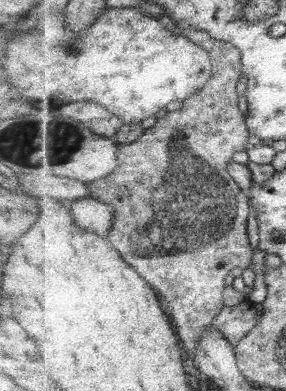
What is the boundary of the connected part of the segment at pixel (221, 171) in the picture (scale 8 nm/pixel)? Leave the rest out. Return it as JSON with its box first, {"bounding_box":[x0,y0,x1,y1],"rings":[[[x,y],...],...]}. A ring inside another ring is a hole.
{"bounding_box":[89,27,256,361],"rings":[[[185,27],[183,28],[183,30],[184,30],[183,34],[187,38],[192,39],[192,41],[196,42],[199,46],[205,47],[205,50],[208,50],[209,53],[212,54],[212,61],[213,61],[212,80],[209,80],[209,82],[207,82],[207,85],[199,93],[193,94],[193,96],[189,96],[187,100],[183,101],[183,105],[181,108],[175,111],[167,112],[167,114],[164,117],[161,117],[160,119],[158,119],[155,122],[155,124],[152,126],[152,128],[147,129],[146,133],[143,134],[143,136],[139,137],[139,139],[137,139],[135,142],[132,142],[131,144],[125,144],[125,145],[120,144],[120,164],[117,165],[117,169],[113,171],[113,174],[121,174],[121,176],[123,176],[123,184],[125,184],[125,182],[127,182],[127,184],[133,184],[133,182],[141,182],[141,184],[143,184],[143,188],[153,188],[153,190],[149,190],[149,192],[151,192],[151,196],[139,196],[141,200],[137,200],[137,196],[129,196],[131,200],[127,200],[127,202],[133,202],[133,204],[131,204],[131,208],[149,208],[149,210],[151,210],[153,214],[149,214],[149,218],[121,218],[121,216],[123,216],[123,214],[121,214],[121,204],[123,204],[123,202],[119,200],[121,196],[117,196],[115,192],[117,192],[117,190],[119,190],[119,192],[125,192],[125,190],[127,190],[129,186],[123,186],[123,184],[121,184],[121,186],[117,186],[117,182],[115,182],[115,184],[109,184],[109,186],[107,186],[107,184],[97,184],[96,182],[93,182],[93,183],[89,183],[89,190],[91,190],[91,195],[93,198],[99,198],[99,196],[101,196],[101,198],[99,198],[101,202],[107,202],[107,204],[111,204],[111,206],[115,208],[115,219],[113,219],[113,227],[111,227],[111,231],[109,231],[109,234],[107,236],[109,240],[113,240],[113,238],[115,238],[115,232],[117,232],[117,220],[123,220],[123,222],[121,222],[121,226],[123,226],[123,228],[127,228],[127,230],[131,232],[131,234],[129,234],[129,238],[127,238],[125,242],[121,242],[121,244],[117,244],[117,242],[112,242],[112,243],[114,244],[115,248],[119,248],[119,246],[121,246],[121,248],[123,248],[123,246],[127,246],[127,248],[129,248],[129,252],[127,252],[127,254],[124,254],[127,262],[129,262],[129,264],[131,264],[138,271],[140,271],[140,276],[145,281],[147,281],[148,284],[151,285],[153,289],[155,289],[157,292],[159,292],[162,295],[161,301],[165,304],[166,310],[170,313],[170,318],[173,318],[174,326],[177,326],[177,334],[181,335],[182,345],[185,346],[186,353],[190,354],[190,357],[191,357],[190,359],[194,361],[194,350],[196,350],[196,347],[200,345],[200,341],[201,341],[201,338],[203,338],[204,336],[205,329],[207,329],[209,326],[212,325],[216,317],[221,313],[221,310],[224,309],[226,306],[224,304],[224,291],[226,290],[225,277],[229,274],[229,272],[231,272],[231,270],[233,270],[233,268],[241,268],[243,270],[244,269],[252,270],[251,260],[253,260],[253,252],[255,251],[256,248],[251,248],[251,244],[249,244],[249,238],[247,238],[247,220],[249,220],[249,212],[251,212],[251,204],[250,204],[251,200],[247,195],[247,191],[242,189],[239,186],[239,184],[237,184],[237,181],[232,177],[232,174],[229,172],[229,169],[228,169],[228,164],[230,162],[233,162],[233,154],[235,154],[235,152],[243,152],[243,150],[246,151],[249,144],[251,144],[251,140],[252,140],[252,132],[249,130],[248,120],[245,118],[245,114],[241,112],[241,108],[239,108],[239,102],[237,102],[237,98],[239,98],[239,94],[237,94],[237,82],[239,82],[239,76],[243,74],[243,68],[244,68],[244,62],[242,61],[241,51],[230,42],[225,42],[222,40],[214,39],[213,36],[211,36],[211,33],[209,33],[209,31],[195,29],[195,27]],[[151,224],[155,224],[155,226],[153,226],[153,230],[155,230],[155,240],[149,240],[149,244],[145,244],[145,238],[143,238],[143,242],[141,242],[141,236],[139,236],[139,234],[135,234],[135,232],[141,232],[141,226],[143,226],[143,228],[147,228],[147,230],[151,230]],[[151,248],[153,248],[153,252],[155,252],[155,264],[153,264],[151,260],[141,260],[143,256],[149,256],[149,258],[151,258]]]}

